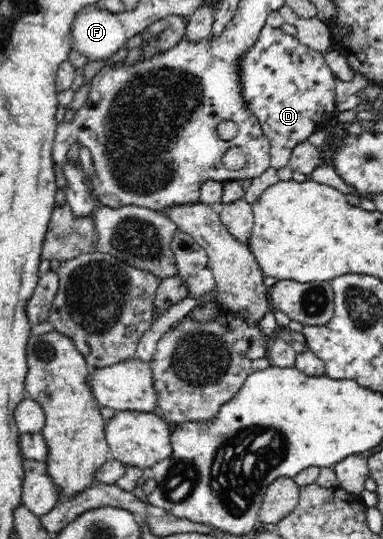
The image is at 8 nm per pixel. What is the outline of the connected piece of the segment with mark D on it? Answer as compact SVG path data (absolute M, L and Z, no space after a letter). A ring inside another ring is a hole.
M265 23L259 30L255 44L243 52L237 73L241 83L243 105L257 118L263 134L269 139L270 166L276 171L288 167L294 146L307 141L313 132L329 125L338 115L335 101L336 78L326 64L324 53L309 48L295 35L285 33L279 26L273 28Z

